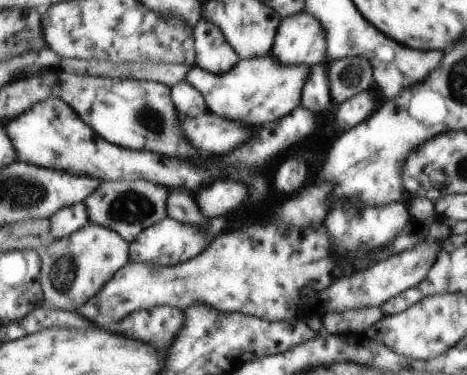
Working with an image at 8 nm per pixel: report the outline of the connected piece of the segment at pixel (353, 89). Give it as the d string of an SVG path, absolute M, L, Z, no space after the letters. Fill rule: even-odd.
M352 56L334 59L327 62L326 67L331 98L339 105L373 86L373 70L367 58Z

